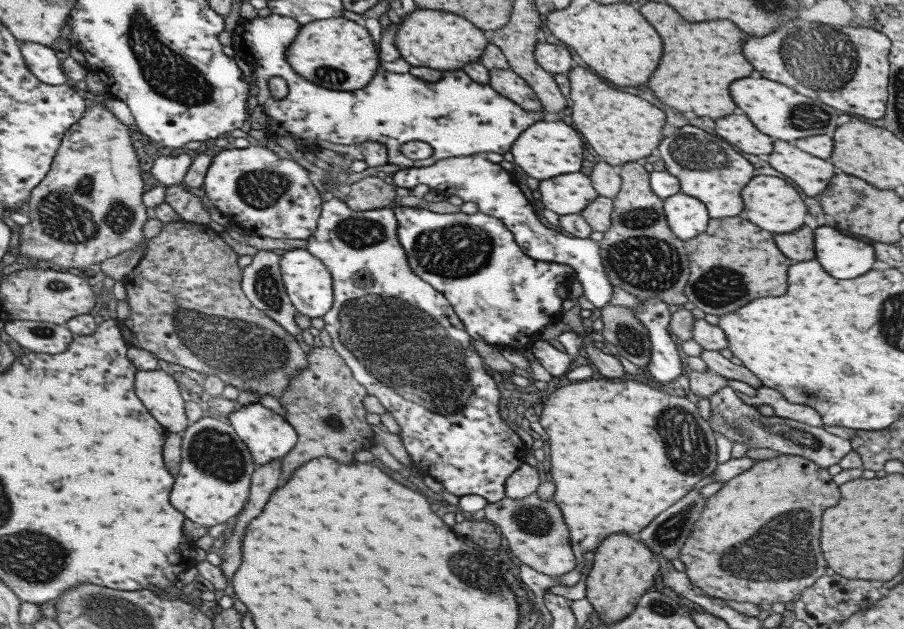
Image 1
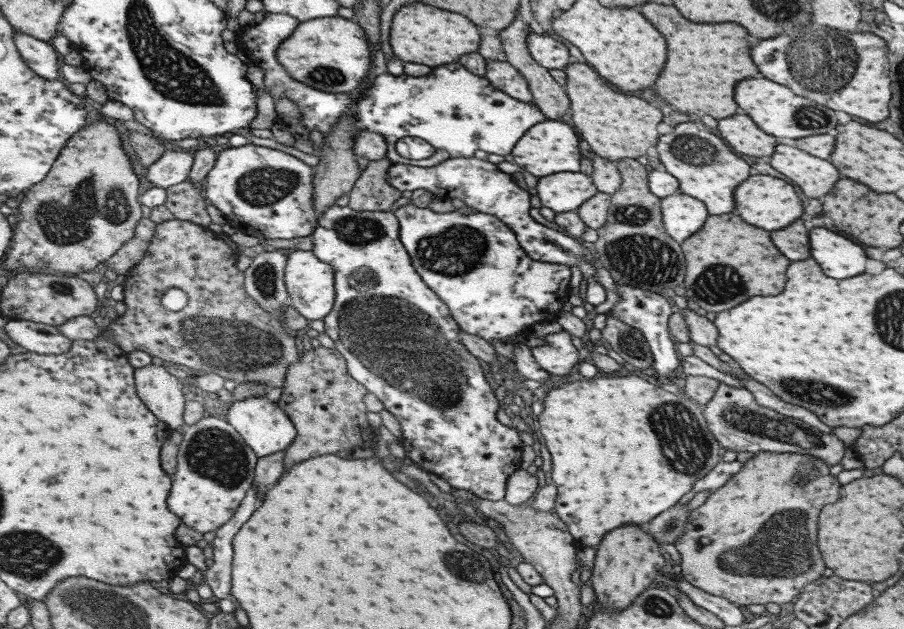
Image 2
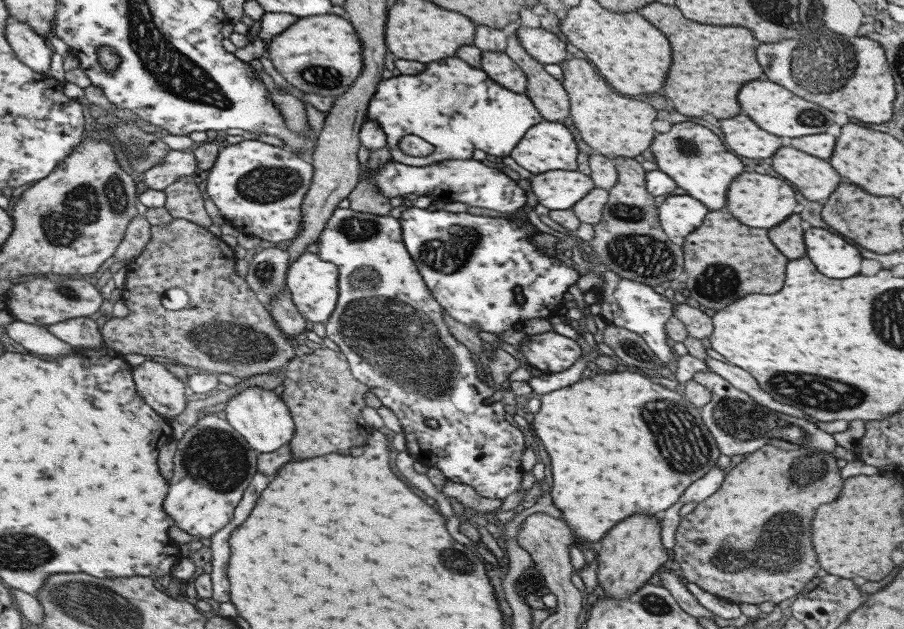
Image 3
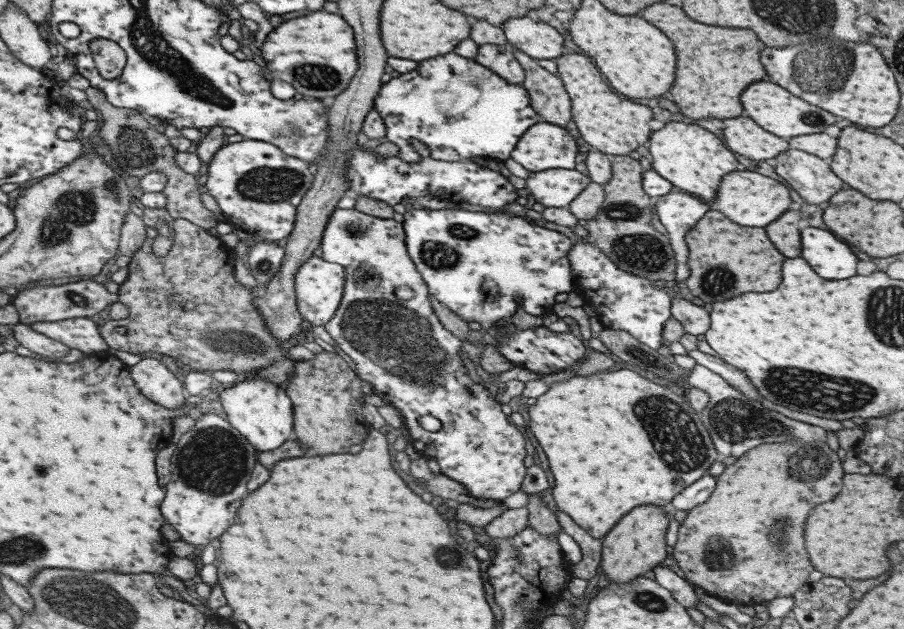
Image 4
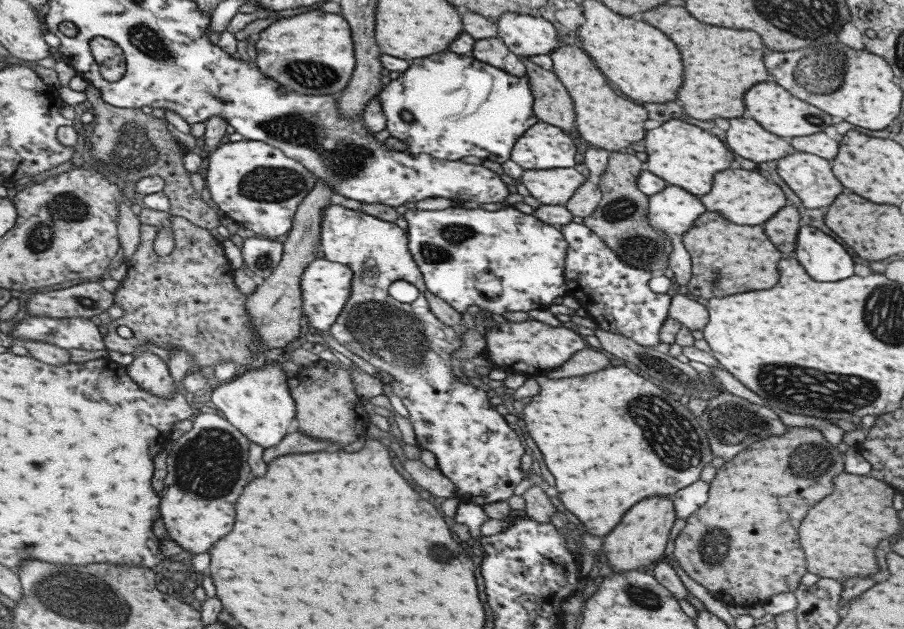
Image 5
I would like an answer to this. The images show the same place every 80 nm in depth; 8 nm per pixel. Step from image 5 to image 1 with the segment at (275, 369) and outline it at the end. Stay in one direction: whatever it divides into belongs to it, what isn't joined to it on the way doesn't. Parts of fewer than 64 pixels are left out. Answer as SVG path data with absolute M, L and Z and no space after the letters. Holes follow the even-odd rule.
M259 402L245 405L236 404L235 409L227 417L241 442L247 445L255 466L273 459L281 460L296 443L297 437L294 428L280 414L270 411Z

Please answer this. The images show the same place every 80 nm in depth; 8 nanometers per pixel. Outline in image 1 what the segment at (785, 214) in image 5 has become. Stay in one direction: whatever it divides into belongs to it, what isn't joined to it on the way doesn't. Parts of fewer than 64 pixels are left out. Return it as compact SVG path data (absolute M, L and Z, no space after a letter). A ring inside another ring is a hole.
M801 226L789 234L773 234L773 240L779 252L795 262L813 258L813 234L807 226Z

